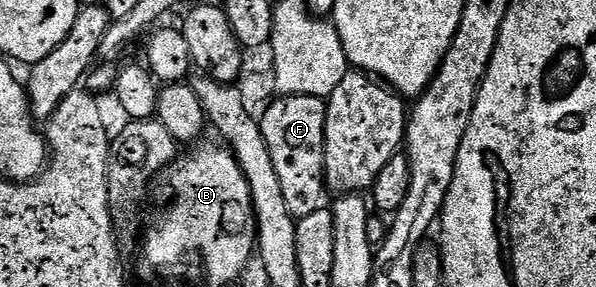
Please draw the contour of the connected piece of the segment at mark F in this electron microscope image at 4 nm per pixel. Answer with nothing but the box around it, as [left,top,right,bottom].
[260,94,327,220]

